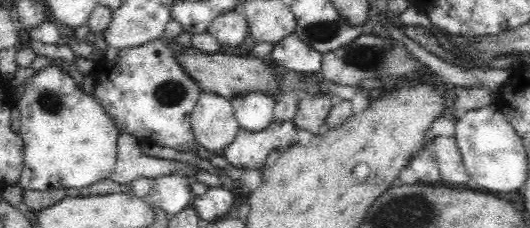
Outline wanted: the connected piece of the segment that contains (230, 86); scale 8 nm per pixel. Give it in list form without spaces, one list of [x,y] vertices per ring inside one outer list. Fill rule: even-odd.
[[[195,48],[180,52],[178,62],[183,72],[189,74],[200,85],[202,91],[220,95],[229,101],[254,91],[270,94],[274,100],[277,100],[281,95],[281,80],[286,73],[289,73],[287,69],[278,67],[276,63],[270,63],[268,59],[259,59],[252,55],[241,57],[223,52],[204,54]]]

